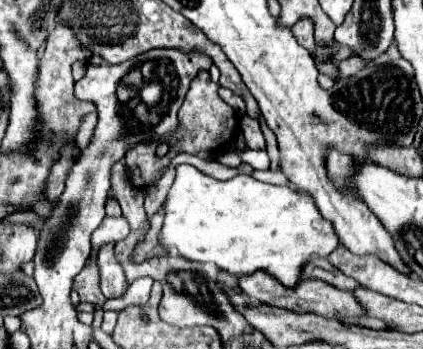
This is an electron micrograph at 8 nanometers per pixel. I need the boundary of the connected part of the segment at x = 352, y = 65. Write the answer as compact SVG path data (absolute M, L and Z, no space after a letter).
M351 56L351 58L343 60L343 62L339 62L337 68L339 68L341 78L347 78L347 76L351 76L351 74L357 74L357 72L363 70L365 66L369 66L367 60L363 60L363 58L359 58L359 56Z

